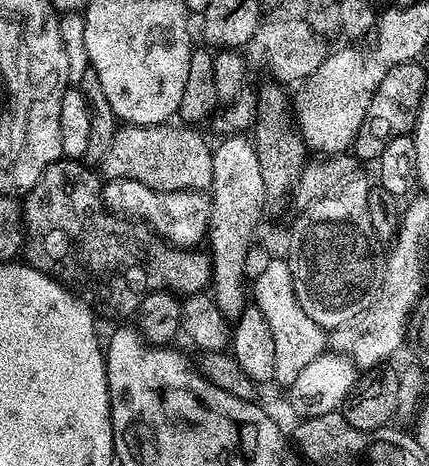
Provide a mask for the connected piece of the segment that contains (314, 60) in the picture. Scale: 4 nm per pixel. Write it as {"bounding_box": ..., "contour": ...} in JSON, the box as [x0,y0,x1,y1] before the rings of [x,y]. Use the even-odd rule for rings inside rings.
{"bounding_box":[245,16,329,83],"contour":[[[302,16],[279,17],[276,21],[264,20],[257,27],[257,31],[253,31],[253,39],[249,39],[249,43],[245,47],[245,60],[252,70],[260,69],[263,73],[272,73],[275,76],[272,78],[276,82],[295,81],[294,83],[302,83],[307,80],[309,75],[313,75],[313,71],[317,71],[317,67],[321,67],[321,63],[329,52],[327,45],[328,42],[316,35]]]}

